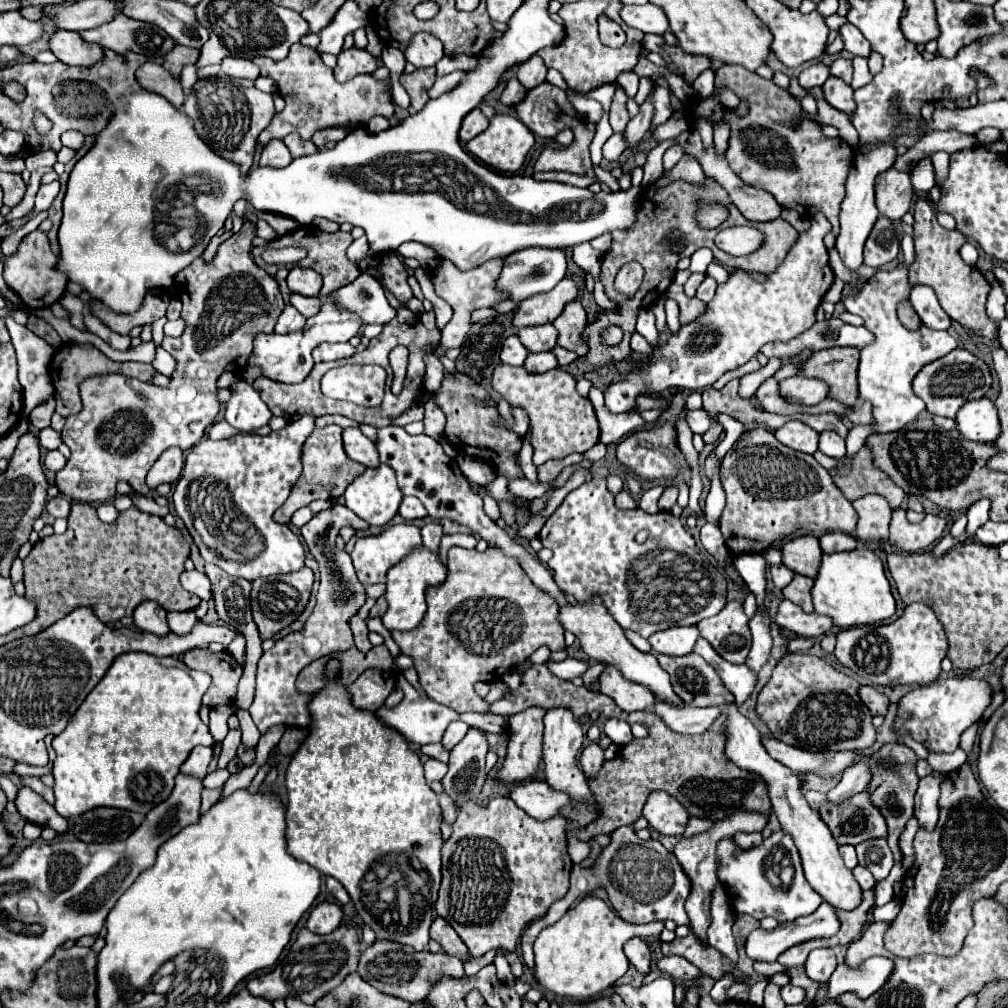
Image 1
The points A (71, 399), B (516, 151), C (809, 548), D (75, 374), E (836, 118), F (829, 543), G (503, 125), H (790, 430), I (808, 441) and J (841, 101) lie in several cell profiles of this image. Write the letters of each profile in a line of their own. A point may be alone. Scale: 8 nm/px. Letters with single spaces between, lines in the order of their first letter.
A D
B G
C
E
F
H I
J

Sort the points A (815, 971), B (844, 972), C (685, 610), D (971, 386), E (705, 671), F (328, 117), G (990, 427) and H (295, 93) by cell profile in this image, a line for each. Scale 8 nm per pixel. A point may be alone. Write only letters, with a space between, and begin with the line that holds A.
A
B
C
D
E
F H
G

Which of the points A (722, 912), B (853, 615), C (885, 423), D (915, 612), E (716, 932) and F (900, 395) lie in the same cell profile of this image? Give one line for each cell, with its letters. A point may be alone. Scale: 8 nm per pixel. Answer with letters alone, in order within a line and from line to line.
A E
B
C F
D

